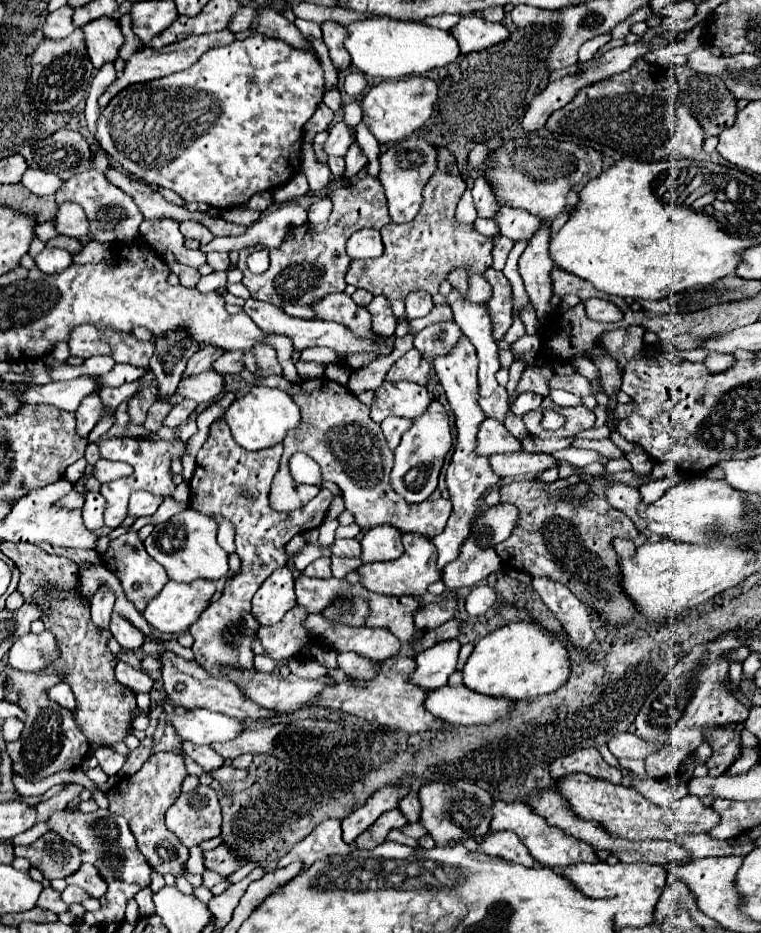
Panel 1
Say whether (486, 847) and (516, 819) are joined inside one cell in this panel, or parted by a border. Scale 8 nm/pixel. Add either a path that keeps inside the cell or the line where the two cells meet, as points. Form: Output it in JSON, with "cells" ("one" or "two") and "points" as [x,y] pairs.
{"cells":"two","points":[[489,834],[499,832],[514,832],[515,836],[518,836],[518,839],[526,846],[527,852],[530,853],[530,855],[537,861],[537,864]]}

